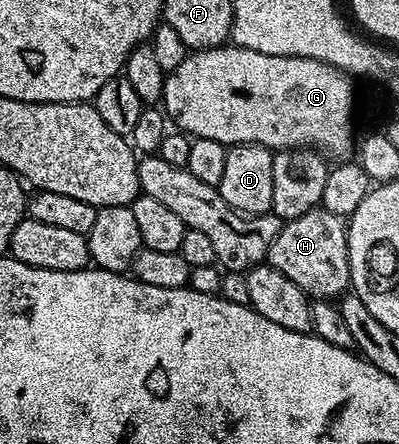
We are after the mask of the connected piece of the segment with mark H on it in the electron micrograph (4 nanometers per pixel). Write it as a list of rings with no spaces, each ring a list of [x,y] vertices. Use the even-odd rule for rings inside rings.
[[[315,208],[304,212],[304,216],[289,219],[283,225],[276,240],[272,240],[272,248],[268,248],[266,262],[284,272],[311,299],[337,299],[351,289],[346,228],[347,223],[340,216],[327,210]]]

